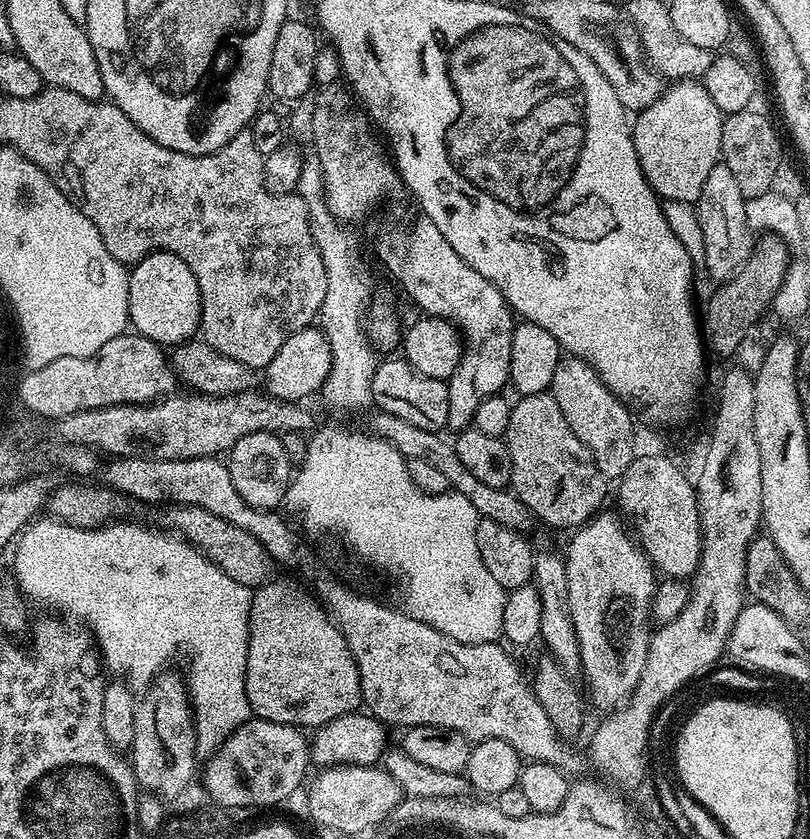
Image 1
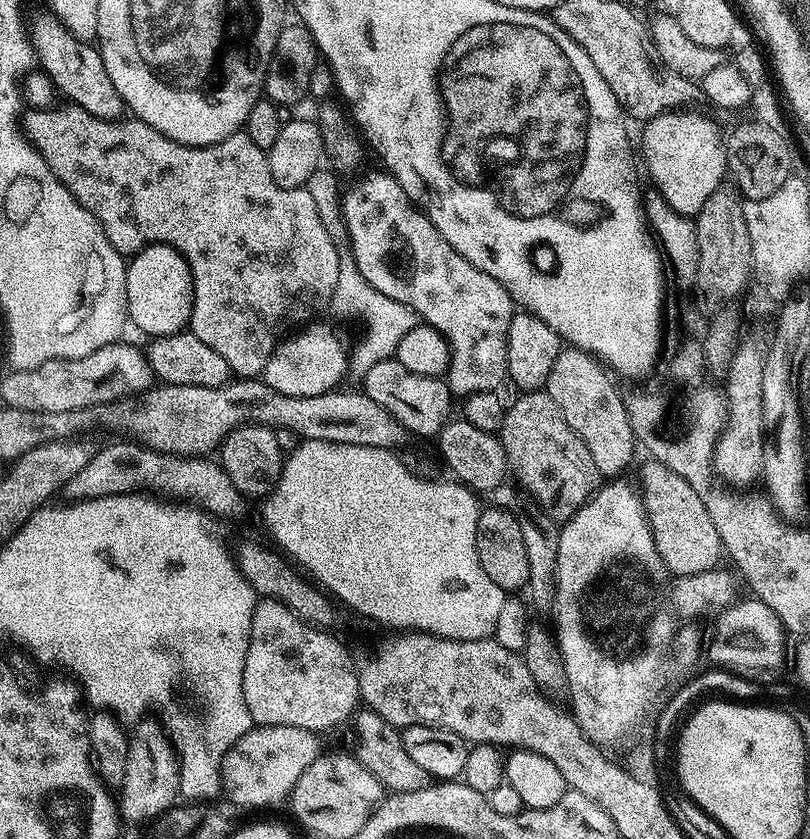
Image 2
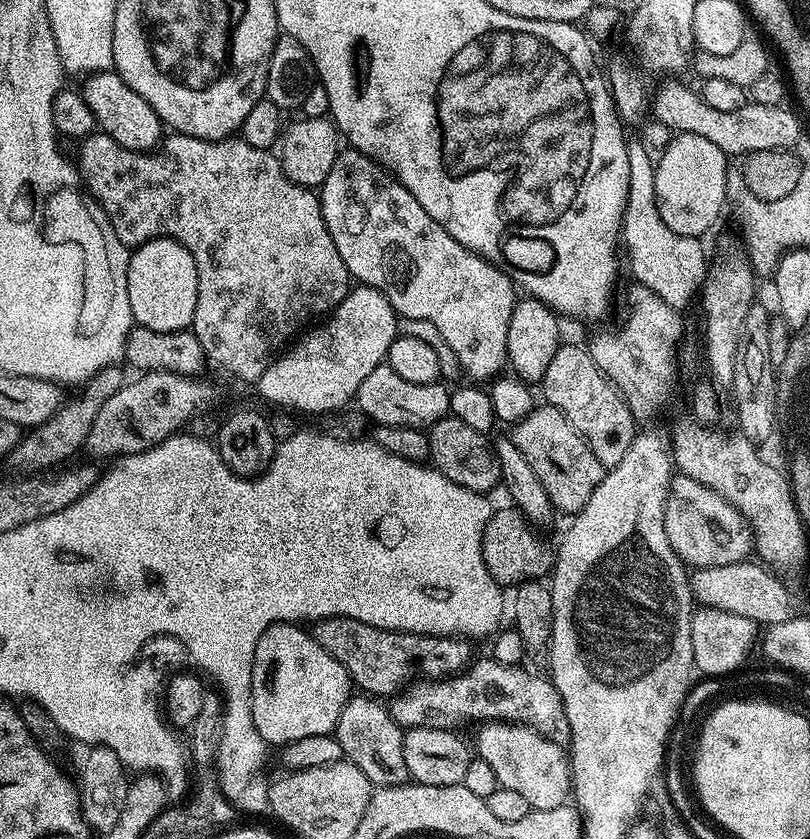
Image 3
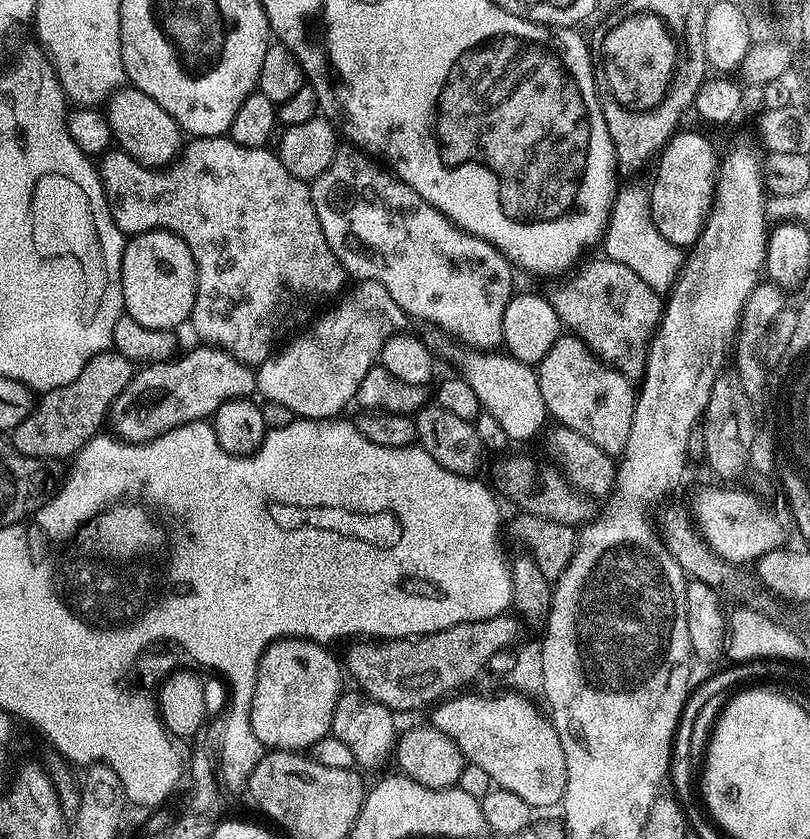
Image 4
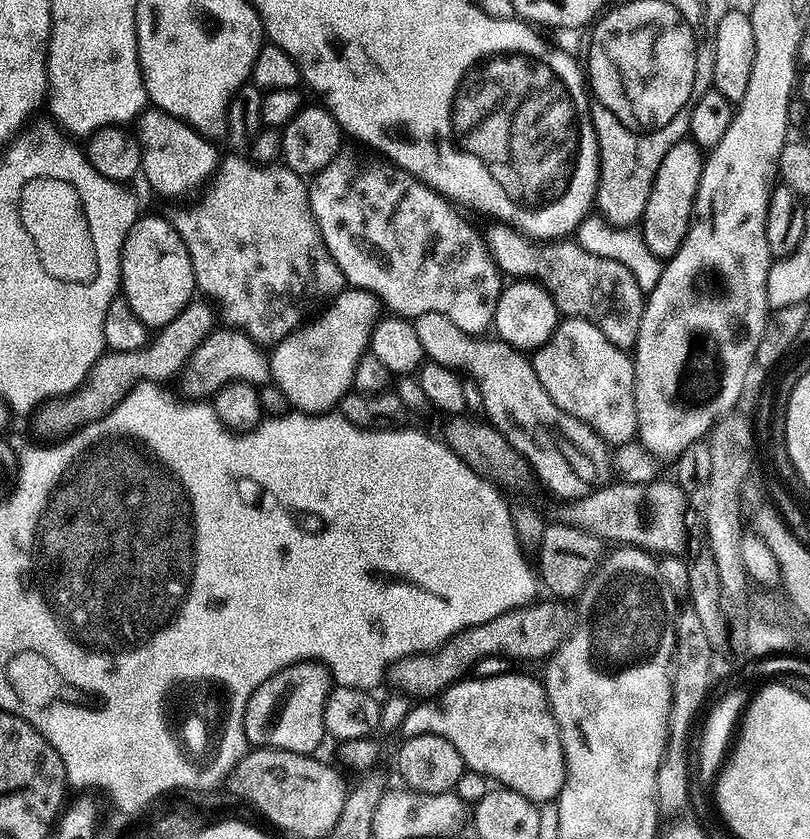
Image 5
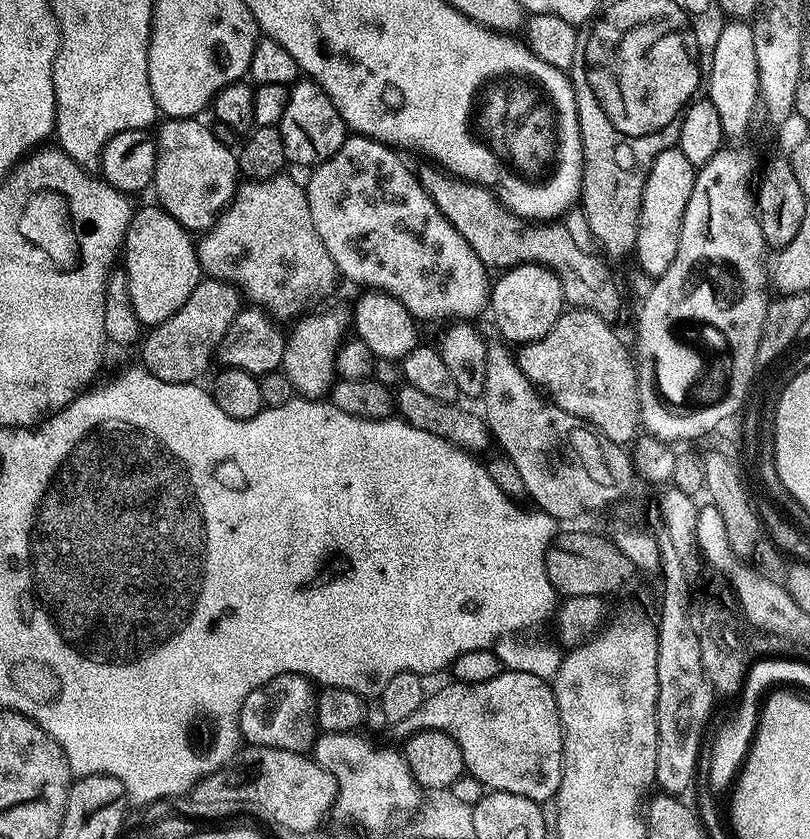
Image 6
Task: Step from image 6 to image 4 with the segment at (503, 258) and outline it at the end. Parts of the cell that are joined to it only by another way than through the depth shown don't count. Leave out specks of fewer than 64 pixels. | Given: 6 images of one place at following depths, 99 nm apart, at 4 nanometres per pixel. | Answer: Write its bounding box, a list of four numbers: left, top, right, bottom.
[546,258,665,382]

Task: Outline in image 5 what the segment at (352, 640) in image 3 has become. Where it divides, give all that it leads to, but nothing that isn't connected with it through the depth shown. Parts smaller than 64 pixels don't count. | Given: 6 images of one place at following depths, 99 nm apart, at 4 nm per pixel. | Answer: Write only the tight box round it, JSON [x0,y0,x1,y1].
[386,598,574,698]

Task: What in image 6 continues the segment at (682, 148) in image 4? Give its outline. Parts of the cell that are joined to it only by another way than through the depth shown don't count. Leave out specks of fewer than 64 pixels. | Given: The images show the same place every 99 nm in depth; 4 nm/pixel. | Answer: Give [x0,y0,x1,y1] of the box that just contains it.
[634,146,697,278]

